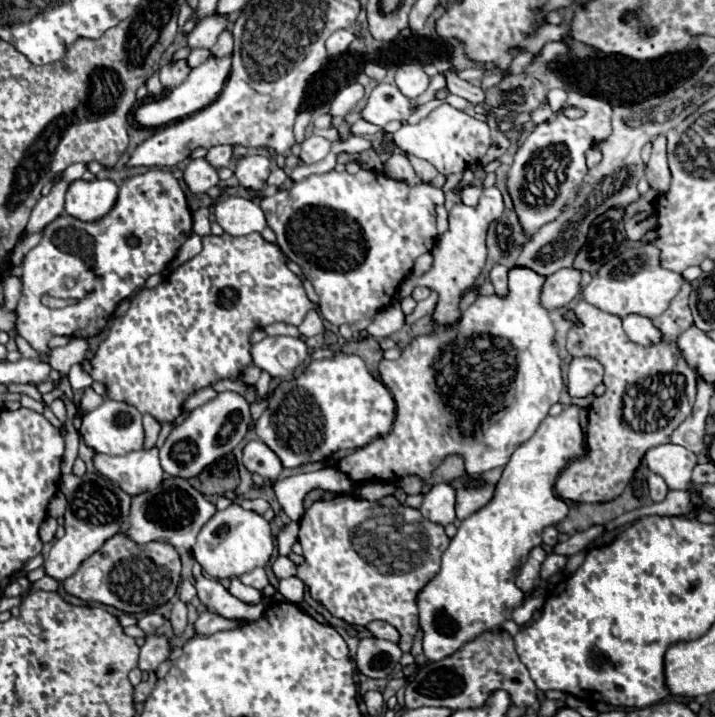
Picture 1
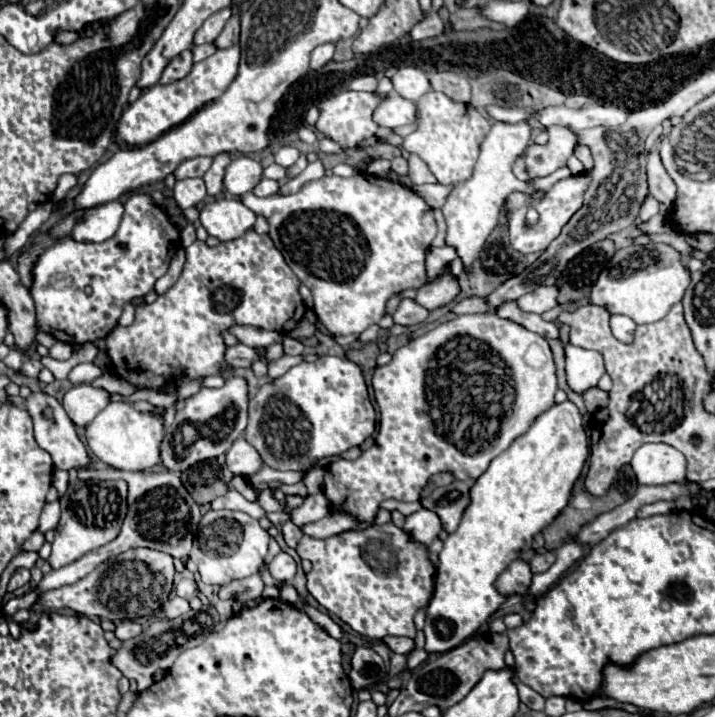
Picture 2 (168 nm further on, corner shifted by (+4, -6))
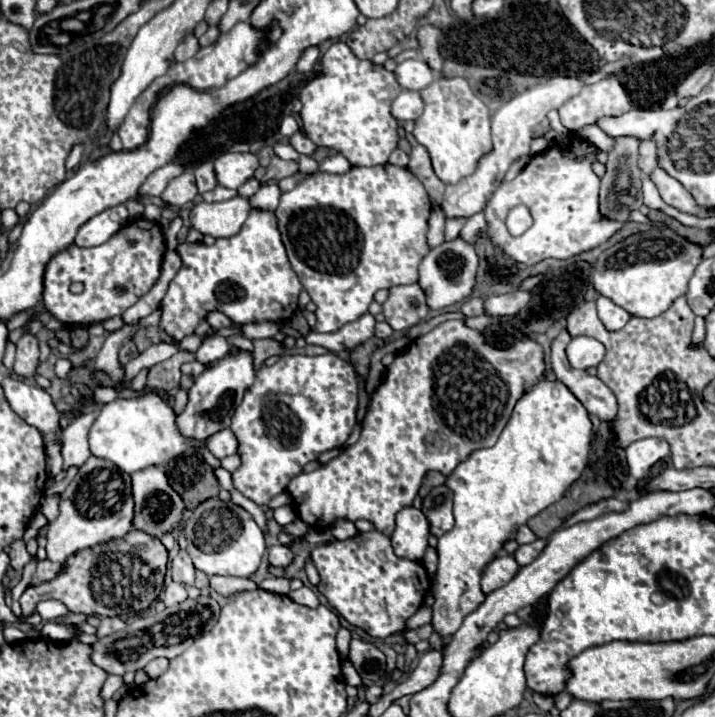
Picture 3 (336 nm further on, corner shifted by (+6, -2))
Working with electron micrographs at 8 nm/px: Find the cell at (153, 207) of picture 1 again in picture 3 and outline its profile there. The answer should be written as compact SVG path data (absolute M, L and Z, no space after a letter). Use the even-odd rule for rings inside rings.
M135 218L105 244L93 248L69 246L55 254L45 268L43 304L45 310L67 326L91 326L107 318L121 316L159 278L165 254L165 236L159 222Z

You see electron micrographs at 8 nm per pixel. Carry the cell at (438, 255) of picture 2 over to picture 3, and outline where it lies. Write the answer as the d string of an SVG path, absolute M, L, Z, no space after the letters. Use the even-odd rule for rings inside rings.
M455 218L455 220L447 220L447 226L445 226L445 240L447 240L447 242L455 240L455 238L459 236L459 232L461 232L463 224L465 224L465 222L463 222L461 218Z

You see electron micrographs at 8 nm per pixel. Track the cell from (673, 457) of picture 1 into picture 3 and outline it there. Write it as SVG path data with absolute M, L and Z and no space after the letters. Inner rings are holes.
M643 438L639 442L633 442L625 452L629 474L635 480L647 478L657 462L665 462L671 458L671 448L665 438Z

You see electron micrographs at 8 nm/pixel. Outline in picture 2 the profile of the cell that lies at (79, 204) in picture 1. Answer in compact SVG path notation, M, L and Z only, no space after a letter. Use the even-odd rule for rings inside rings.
M107 202L91 208L83 214L83 220L73 228L73 240L77 242L105 242L115 236L123 216L121 202Z

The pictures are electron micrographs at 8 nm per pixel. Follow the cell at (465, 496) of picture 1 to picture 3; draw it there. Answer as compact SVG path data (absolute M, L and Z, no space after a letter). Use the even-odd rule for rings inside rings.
M445 484L435 486L427 494L427 502L423 498L423 514L427 516L427 520L431 524L431 534L443 536L445 532L449 532L455 524L455 518L453 518L453 492Z

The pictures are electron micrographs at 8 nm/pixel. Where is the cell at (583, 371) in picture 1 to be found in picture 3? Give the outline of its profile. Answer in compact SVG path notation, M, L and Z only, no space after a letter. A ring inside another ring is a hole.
M579 336L579 338L573 338L567 346L569 364L579 370L597 366L603 360L603 356L605 356L605 346L601 342L597 342L595 338Z

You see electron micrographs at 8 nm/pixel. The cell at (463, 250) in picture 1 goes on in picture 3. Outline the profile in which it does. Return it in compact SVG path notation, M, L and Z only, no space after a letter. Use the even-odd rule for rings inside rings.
M553 76L547 84L539 84L533 88L527 88L523 94L515 96L513 100L509 100L507 104L503 104L493 116L491 116L491 136L493 136L493 148L491 152L487 152L485 156L481 156L477 170L463 178L457 184L449 184L445 188L445 196L443 196L443 212L445 218L471 218L477 212L483 212L487 202L491 200L491 194L499 188L499 184L503 182L509 166L521 156L521 154L529 154L529 144L531 144L531 134L535 130L535 126L547 116L549 110L553 108L561 108L563 102L567 102L569 98L573 98L575 94L579 94L579 90L583 88L581 80L577 78L567 78L567 76Z

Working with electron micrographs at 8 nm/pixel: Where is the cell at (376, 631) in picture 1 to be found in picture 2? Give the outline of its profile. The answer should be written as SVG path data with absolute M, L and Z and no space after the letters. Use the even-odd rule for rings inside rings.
M387 636L383 642L391 648L391 652L397 652L397 654L409 654L409 652L415 648L415 640L413 640L413 638Z

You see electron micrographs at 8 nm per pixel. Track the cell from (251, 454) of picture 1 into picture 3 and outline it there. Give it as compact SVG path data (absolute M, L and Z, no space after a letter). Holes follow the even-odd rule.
M221 430L219 434L213 434L211 438L207 438L205 444L207 444L209 452L219 460L237 454L237 448L239 448L239 442L231 430Z

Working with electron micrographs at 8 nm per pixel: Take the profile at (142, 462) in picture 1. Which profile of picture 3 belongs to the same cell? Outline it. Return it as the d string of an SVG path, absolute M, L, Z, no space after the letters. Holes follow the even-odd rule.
M3 378L1 386L5 390L5 398L11 404L11 408L29 424L35 426L41 436L43 436L43 444L45 444L45 454L47 454L47 470L51 476L57 476L63 470L63 454L61 454L61 412L55 408L51 396L47 394L47 390L39 388L39 386L27 386L21 380L13 380L13 378Z

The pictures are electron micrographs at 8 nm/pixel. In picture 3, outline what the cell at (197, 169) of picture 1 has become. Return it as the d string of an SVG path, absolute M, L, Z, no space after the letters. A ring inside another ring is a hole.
M183 172L179 178L173 178L173 180L167 184L165 192L161 194L161 200L169 202L171 206L181 208L181 206L185 206L187 202L195 200L197 194L199 194L199 192L197 192L197 184L195 184L195 176L193 176L191 172Z

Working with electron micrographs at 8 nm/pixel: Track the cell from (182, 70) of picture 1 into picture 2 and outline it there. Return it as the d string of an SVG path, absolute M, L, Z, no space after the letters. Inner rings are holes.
M185 50L185 52L181 52L177 58L173 58L173 60L167 64L167 68L165 68L165 72L163 72L163 76L161 76L159 82L161 82L161 84L169 84L169 82L175 82L175 80L181 80L183 76L189 74L191 66L193 66L191 50Z

